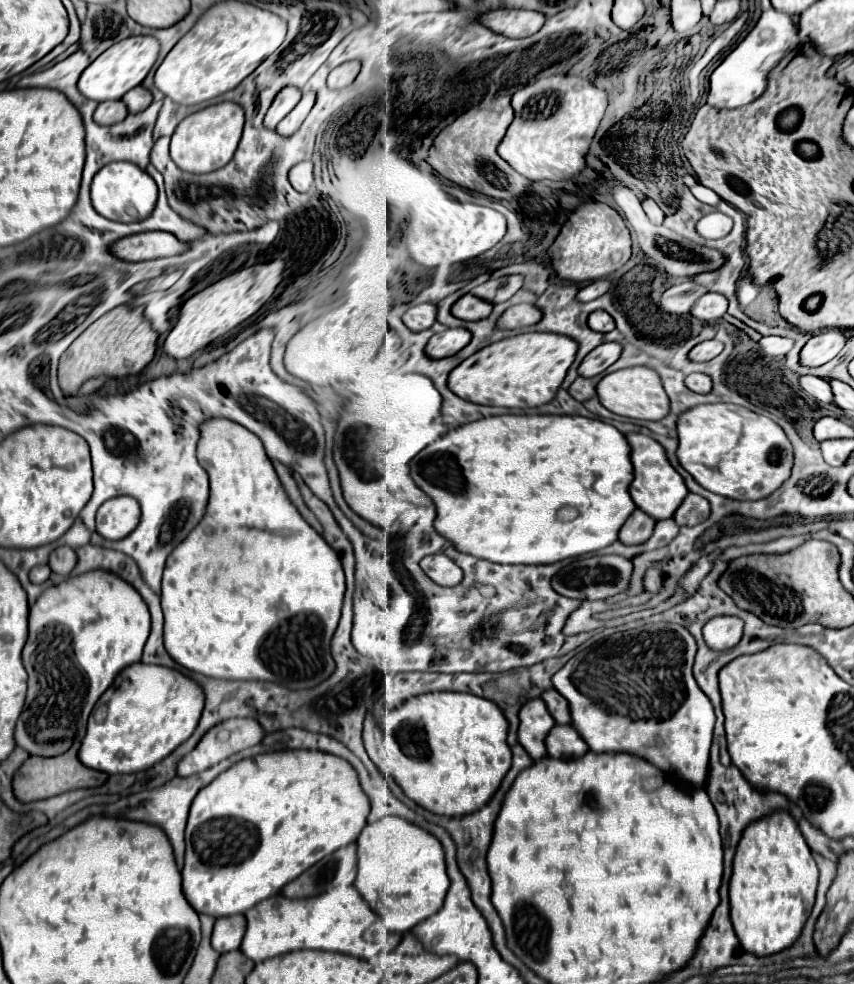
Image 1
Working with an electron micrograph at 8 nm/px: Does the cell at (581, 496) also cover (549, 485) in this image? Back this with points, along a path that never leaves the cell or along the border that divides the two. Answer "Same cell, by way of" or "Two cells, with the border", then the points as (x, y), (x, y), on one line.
Same cell, by way of (562, 496)

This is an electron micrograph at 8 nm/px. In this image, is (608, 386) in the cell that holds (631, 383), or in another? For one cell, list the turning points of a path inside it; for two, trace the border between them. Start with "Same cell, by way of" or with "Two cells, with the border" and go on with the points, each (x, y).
Same cell, by way of (617, 383)

